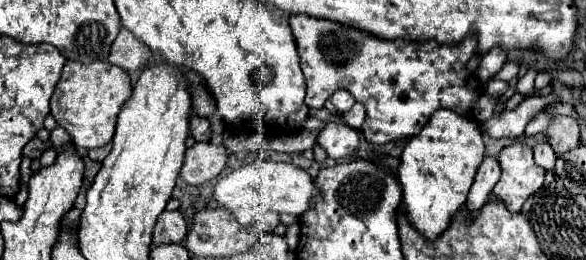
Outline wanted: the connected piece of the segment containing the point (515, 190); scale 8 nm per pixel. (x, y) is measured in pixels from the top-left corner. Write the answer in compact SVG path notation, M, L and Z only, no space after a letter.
M513 142L499 152L501 178L493 188L509 212L519 212L523 202L535 194L545 180L545 170L535 164L533 148L523 142Z

